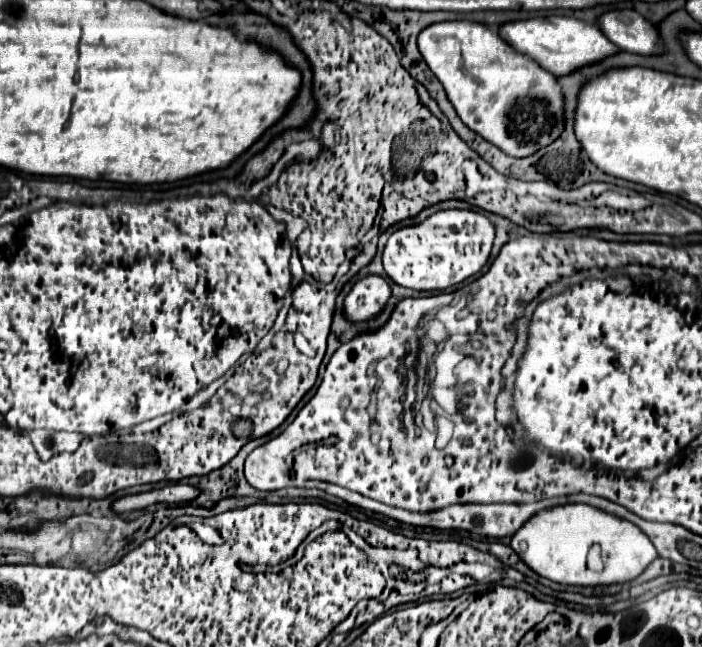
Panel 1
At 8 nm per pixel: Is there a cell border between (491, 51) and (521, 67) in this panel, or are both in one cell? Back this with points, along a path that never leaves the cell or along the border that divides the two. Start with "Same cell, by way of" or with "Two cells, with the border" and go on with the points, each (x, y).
Same cell, by way of (506, 62)

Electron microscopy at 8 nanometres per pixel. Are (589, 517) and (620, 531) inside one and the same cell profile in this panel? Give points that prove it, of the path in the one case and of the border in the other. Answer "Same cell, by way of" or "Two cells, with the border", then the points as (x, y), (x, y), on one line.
Same cell, by way of (604, 525)

